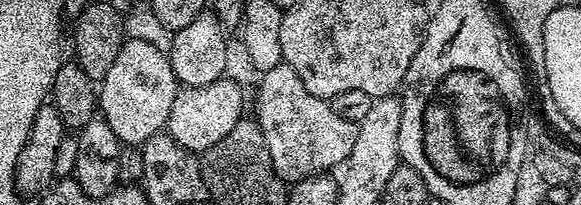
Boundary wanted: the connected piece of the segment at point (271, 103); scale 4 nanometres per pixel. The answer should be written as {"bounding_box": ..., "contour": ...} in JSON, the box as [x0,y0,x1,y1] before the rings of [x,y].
{"bounding_box":[253,63,358,181],"contour":[[[285,63],[265,70],[261,77],[253,112],[260,131],[264,131],[264,143],[268,143],[268,155],[272,155],[276,175],[280,175],[282,181],[303,181],[316,173],[334,171],[338,164],[348,161],[356,144],[358,125],[340,119],[340,115],[332,111],[329,100],[312,95],[300,75]]]}

